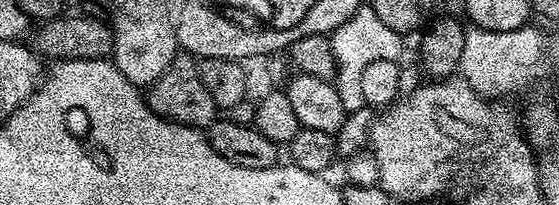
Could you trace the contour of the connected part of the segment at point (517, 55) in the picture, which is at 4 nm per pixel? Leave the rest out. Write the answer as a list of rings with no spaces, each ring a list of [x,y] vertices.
[[[527,26],[511,32],[489,32],[483,28],[467,27],[464,34],[464,50],[458,67],[461,79],[487,98],[506,98],[521,88],[526,88],[538,76],[542,64],[542,36]]]

